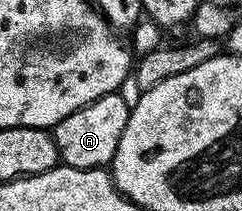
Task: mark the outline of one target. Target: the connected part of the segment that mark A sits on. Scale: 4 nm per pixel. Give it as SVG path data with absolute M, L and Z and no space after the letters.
M116 93L97 97L97 101L77 109L77 113L69 113L65 121L61 121L53 128L62 166L89 169L90 167L106 168L111 164L117 153L117 145L121 142L121 133L125 133L125 125L129 125L131 108L129 99L127 103L123 93Z

